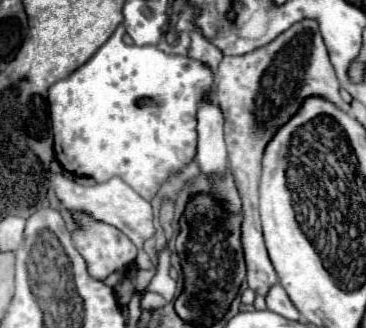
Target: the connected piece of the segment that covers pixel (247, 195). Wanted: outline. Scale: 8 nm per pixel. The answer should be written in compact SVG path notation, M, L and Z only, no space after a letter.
M303 19L291 25L271 43L237 57L223 57L217 71L217 89L215 103L221 107L225 117L225 141L229 149L229 167L235 177L241 201L243 201L243 251L247 261L247 285L257 295L267 295L269 289L277 283L277 273L269 261L261 221L257 211L257 187L261 175L261 157L267 139L275 135L275 127L281 127L295 115L299 103L307 95L323 95L331 99L343 111L349 111L349 105L339 97L339 81L333 71L333 65L323 43L319 23L315 19Z

